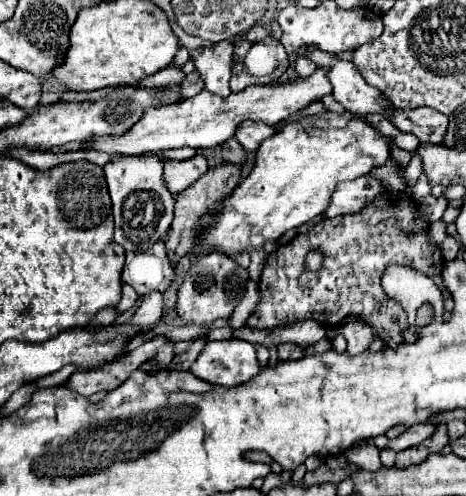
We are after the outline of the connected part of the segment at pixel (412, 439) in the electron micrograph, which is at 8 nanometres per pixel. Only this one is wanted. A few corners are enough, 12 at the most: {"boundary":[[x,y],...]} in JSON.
{"boundary":[[414,424],[386,448],[400,452],[430,438],[434,424]]}

